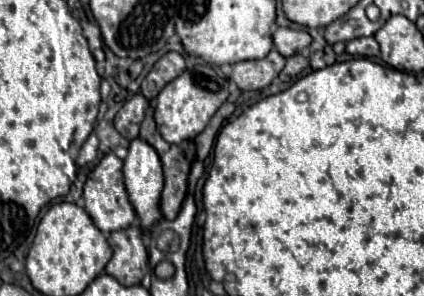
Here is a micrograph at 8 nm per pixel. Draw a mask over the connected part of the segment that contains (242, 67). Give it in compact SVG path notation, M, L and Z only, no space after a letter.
M272 49L270 55L258 61L240 61L232 65L230 79L242 89L262 89L272 83L272 79L282 71L284 57Z

